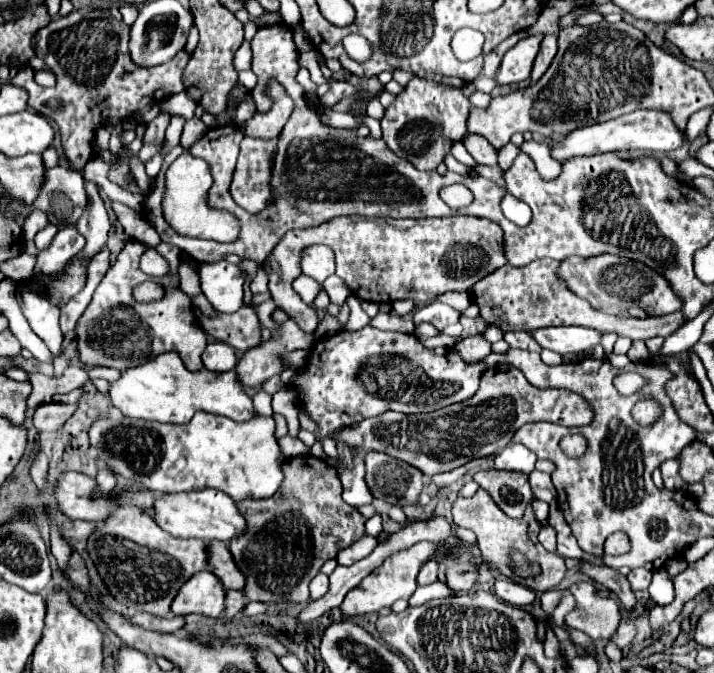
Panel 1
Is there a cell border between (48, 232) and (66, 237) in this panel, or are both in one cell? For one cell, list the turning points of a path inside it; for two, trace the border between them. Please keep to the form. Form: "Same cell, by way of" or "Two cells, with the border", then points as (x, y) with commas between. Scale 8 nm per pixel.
Two cells, with the border (34, 240), (34, 243), (36, 243), (36, 247), (39, 250), (44, 250), (52, 244), (52, 239), (54, 239), (56, 233), (59, 230)

